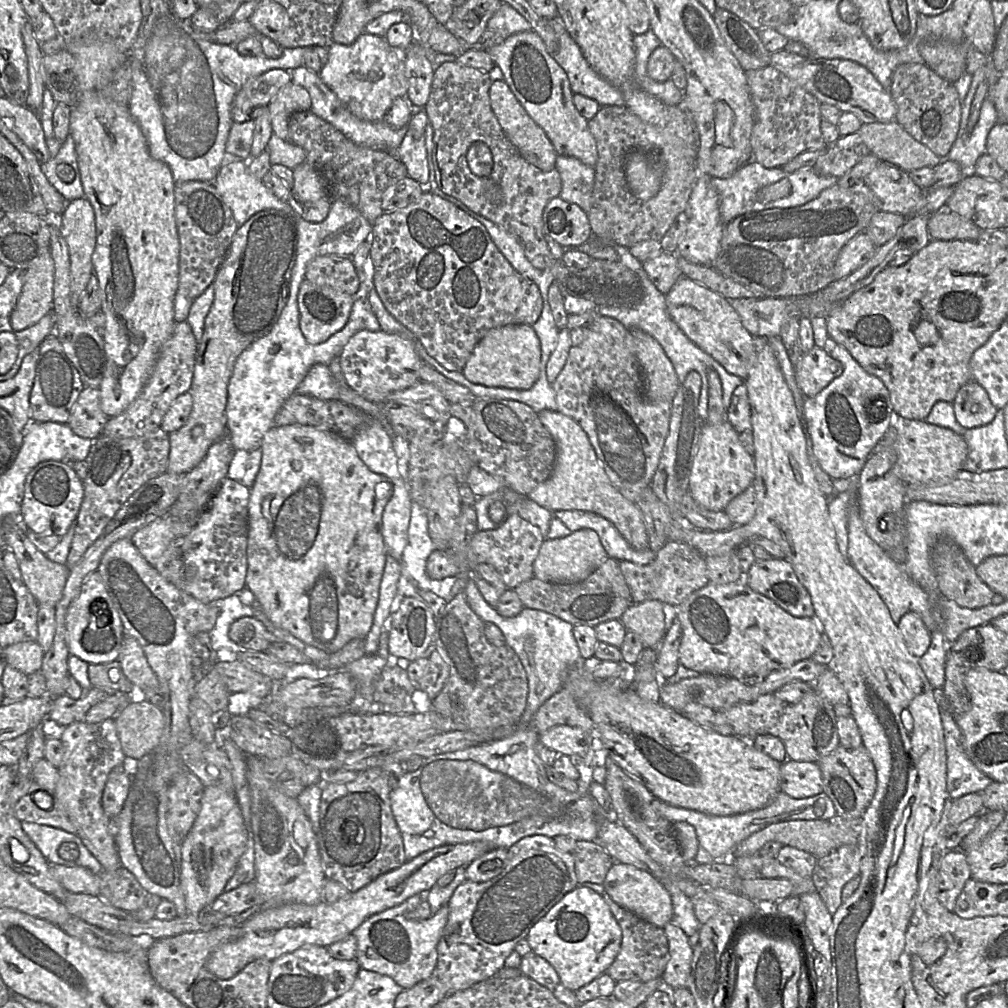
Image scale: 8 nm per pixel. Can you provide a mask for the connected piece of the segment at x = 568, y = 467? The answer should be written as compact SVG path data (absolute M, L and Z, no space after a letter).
M544 409L538 412L537 416L555 441L556 460L550 477L526 497L551 512L579 510L598 514L611 521L633 549L649 548L649 538L641 511L612 485L581 426L559 411Z

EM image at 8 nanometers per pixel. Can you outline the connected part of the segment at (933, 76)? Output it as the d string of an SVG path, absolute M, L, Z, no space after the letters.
M905 63L896 67L892 74L890 94L896 105L895 121L916 141L922 143L942 159L946 158L958 137L962 103L953 83L941 78L925 63Z

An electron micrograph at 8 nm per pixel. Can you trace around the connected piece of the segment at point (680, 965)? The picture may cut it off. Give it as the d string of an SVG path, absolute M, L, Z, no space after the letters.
M671 922L667 923L663 930L668 939L669 960L662 980L674 989L687 988L693 956L693 948L688 942L689 937L680 927Z

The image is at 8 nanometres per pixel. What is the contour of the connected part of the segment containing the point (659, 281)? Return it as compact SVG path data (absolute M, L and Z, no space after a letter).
M661 251L642 262L642 267L656 288L666 295L683 276L676 253Z

